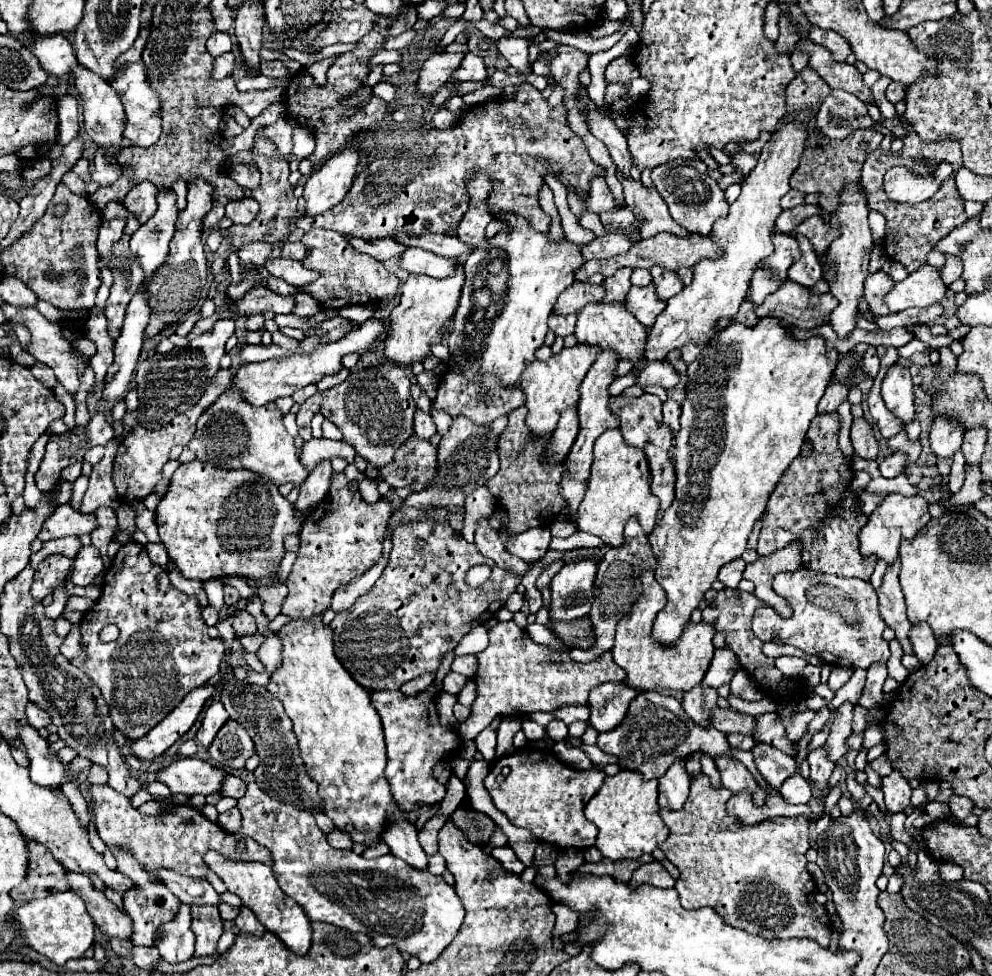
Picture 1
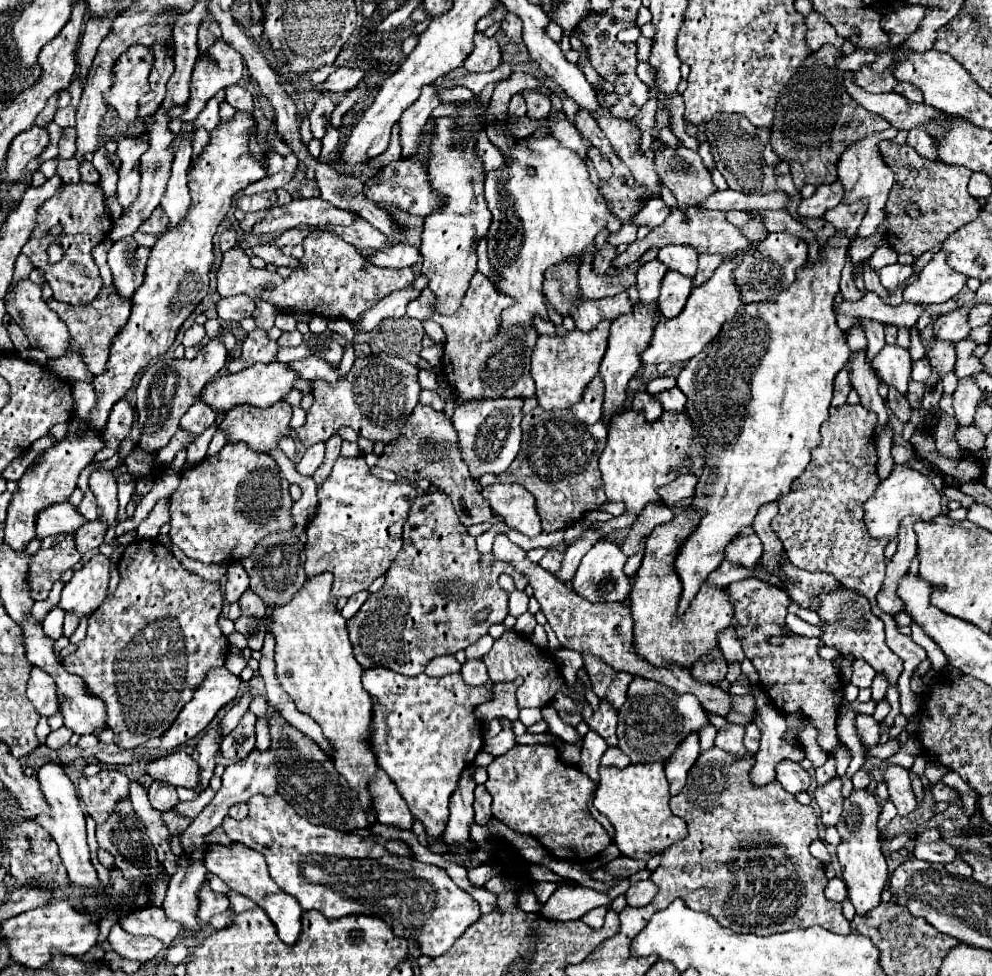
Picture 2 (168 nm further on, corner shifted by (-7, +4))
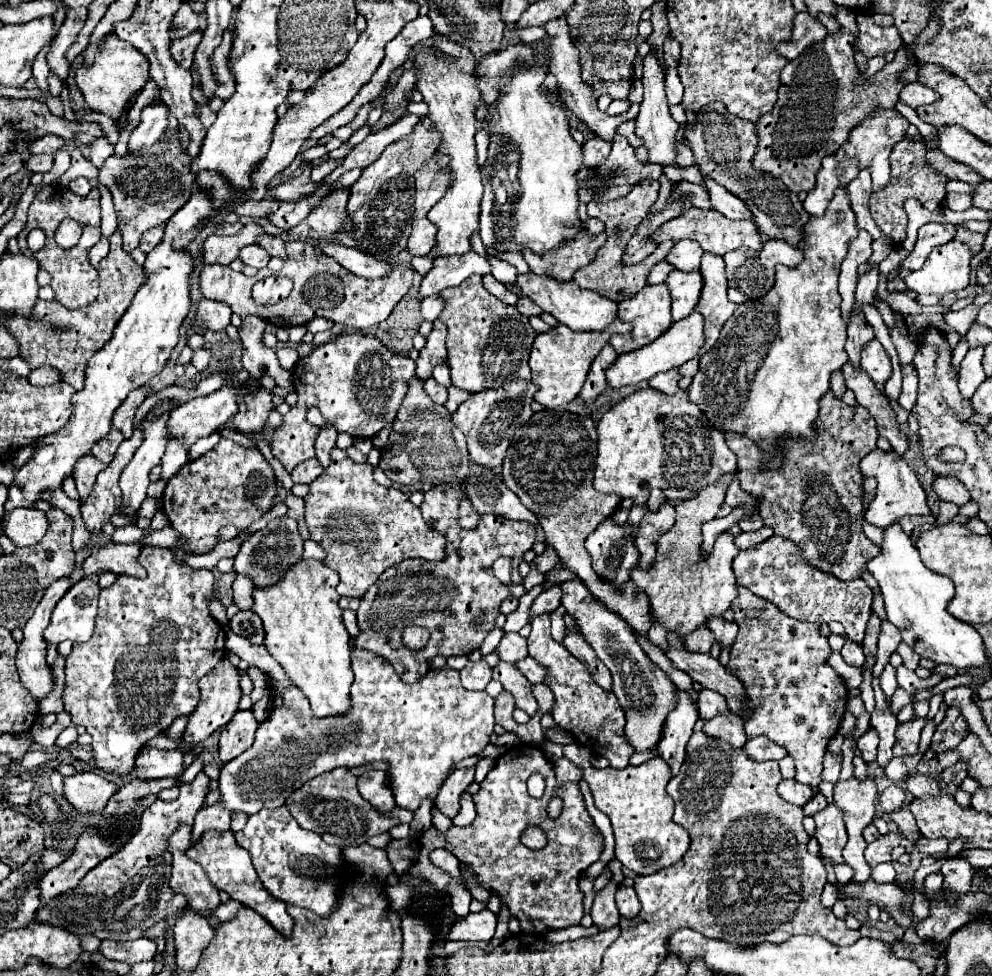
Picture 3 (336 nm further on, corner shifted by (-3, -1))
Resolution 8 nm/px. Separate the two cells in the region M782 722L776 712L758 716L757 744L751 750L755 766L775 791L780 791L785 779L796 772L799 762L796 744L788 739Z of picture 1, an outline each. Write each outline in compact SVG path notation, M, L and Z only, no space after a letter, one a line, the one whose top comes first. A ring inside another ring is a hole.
M764 713L757 717L757 731L754 736L759 743L779 749L783 754L797 758L796 744L788 739L786 727L778 713Z
M757 742L751 752L758 771L775 791L780 791L785 779L796 772L799 761L775 747Z

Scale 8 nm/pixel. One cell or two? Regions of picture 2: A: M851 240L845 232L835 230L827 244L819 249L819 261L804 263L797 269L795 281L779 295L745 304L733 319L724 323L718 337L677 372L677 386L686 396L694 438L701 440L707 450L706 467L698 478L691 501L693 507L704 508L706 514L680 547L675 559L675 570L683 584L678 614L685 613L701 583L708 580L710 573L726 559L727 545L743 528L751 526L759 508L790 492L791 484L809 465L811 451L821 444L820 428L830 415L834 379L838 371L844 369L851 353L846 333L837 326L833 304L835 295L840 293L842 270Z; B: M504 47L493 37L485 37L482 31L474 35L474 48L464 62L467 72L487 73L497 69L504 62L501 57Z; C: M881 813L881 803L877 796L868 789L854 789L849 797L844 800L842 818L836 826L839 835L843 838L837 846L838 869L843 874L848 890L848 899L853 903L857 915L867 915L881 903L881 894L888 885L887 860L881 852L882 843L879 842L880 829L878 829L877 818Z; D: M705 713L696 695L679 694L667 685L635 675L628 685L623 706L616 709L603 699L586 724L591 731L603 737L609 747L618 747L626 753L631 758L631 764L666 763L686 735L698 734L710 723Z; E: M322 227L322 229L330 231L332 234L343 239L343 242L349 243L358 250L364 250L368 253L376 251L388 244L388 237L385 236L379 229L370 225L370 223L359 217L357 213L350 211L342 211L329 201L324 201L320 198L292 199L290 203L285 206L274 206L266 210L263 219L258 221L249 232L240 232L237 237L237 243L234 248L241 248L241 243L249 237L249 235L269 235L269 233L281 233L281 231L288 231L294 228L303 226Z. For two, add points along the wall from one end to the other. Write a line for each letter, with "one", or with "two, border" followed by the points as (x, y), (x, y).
A: one
B: one
C: one
D: two, border (618, 709), (615, 730), (618, 746)
E: two, border (357, 215), (349, 224), (328, 225), (323, 228)

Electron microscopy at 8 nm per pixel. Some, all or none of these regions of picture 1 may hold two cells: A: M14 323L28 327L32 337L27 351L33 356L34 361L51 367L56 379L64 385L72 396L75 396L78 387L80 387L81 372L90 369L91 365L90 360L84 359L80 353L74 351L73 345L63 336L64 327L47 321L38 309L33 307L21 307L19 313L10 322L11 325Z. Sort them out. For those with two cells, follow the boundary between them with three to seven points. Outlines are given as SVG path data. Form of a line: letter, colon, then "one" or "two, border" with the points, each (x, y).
A: one

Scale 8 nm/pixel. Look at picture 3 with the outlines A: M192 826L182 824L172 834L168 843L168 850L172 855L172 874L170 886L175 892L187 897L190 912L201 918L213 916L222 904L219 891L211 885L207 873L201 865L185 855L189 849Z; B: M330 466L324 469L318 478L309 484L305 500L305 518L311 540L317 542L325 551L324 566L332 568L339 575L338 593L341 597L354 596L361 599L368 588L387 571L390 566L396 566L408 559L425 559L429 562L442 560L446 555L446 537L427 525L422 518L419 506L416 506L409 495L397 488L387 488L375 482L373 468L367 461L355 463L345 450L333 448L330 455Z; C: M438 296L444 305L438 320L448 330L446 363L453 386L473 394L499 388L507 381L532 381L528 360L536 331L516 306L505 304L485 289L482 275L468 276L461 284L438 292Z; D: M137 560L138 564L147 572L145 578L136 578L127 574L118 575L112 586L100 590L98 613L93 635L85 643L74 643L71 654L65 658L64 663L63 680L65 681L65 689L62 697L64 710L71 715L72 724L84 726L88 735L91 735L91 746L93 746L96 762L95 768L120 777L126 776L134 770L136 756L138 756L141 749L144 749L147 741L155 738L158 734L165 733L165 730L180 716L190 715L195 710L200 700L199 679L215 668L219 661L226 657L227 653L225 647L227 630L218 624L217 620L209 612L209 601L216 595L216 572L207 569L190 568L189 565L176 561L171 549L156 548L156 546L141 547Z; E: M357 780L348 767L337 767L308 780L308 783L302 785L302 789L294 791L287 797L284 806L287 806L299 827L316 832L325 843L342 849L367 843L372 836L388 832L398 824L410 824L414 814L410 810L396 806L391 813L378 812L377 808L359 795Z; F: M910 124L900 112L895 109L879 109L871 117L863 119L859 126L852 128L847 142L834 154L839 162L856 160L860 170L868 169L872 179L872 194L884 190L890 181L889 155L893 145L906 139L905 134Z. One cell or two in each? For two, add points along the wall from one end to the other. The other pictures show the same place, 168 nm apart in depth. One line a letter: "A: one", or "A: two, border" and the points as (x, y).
A: one
B: one
C: one
D: one
E: one
F: one

